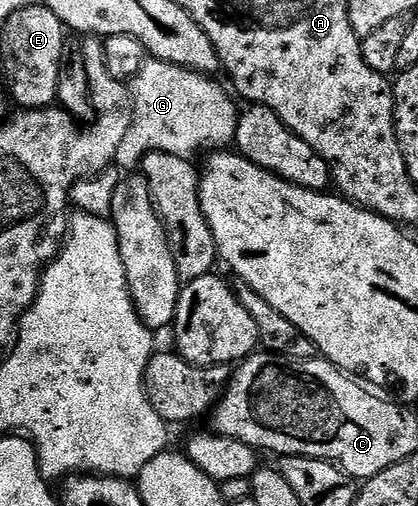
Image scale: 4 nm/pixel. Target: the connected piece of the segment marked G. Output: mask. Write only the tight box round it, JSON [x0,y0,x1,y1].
[115,58,241,168]

